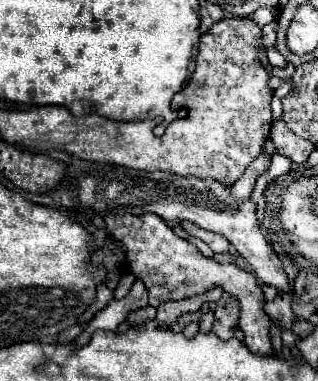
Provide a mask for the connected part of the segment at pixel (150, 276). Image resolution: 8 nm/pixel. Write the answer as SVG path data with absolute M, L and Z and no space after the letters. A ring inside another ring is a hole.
M108 214L104 217L106 229L121 246L125 248L125 260L129 272L141 280L147 286L149 292L149 304L157 308L163 302L169 300L183 300L191 298L195 294L203 294L213 286L221 286L229 294L233 294L241 304L241 320L239 326L245 334L245 346L259 356L273 356L273 346L269 340L269 328L271 320L261 310L263 294L261 286L257 284L257 278L243 268L227 262L219 264L211 258L205 258L191 242L179 238L173 234L173 230L155 214L143 214L143 216L123 216Z

